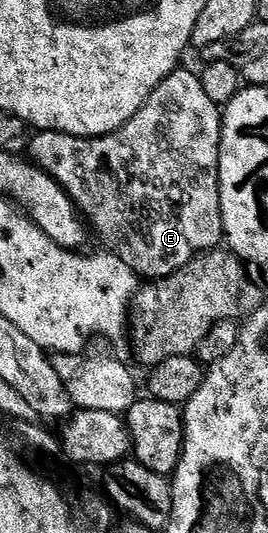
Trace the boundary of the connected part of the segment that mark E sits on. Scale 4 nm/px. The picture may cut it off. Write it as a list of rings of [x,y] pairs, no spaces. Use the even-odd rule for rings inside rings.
[[[178,69],[172,71],[164,81],[161,82],[151,93],[151,97],[117,131],[110,135],[99,135],[96,137],[82,137],[79,135],[68,135],[62,131],[37,131],[32,136],[28,154],[32,162],[36,163],[42,171],[46,171],[60,187],[69,194],[73,200],[73,206],[83,216],[84,222],[102,239],[104,250],[115,257],[119,257],[124,264],[129,265],[139,277],[152,281],[155,279],[166,279],[169,275],[174,275],[180,267],[185,267],[194,257],[217,248],[223,243],[225,226],[221,220],[221,190],[219,189],[219,153],[221,152],[221,116],[222,108],[215,101],[207,97],[206,90],[201,84],[200,74],[192,75],[189,71]]]

